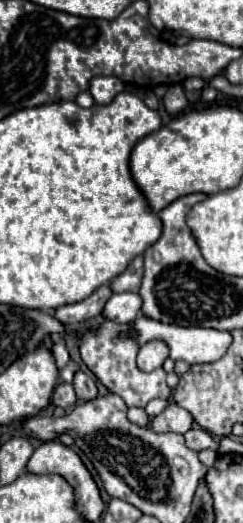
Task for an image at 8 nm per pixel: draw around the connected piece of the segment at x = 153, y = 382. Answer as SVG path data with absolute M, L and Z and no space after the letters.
M104 321L98 329L90 329L82 335L80 357L84 365L98 377L98 381L110 393L116 393L118 397L122 397L128 407L146 407L146 403L154 397L170 399L172 389L166 385L166 371L162 367L150 373L140 371L136 367L138 349L140 345L136 341L136 331L132 329L132 323L120 325L116 321Z

